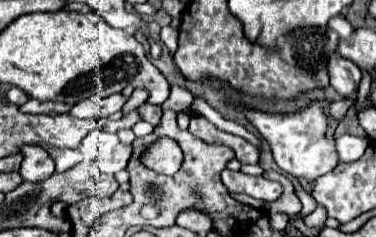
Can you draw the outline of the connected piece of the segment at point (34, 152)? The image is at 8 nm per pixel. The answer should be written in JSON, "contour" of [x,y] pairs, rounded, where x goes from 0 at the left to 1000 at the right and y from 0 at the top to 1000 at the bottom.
{"contour":[[[56,620],[56,705],[51,730],[61,747],[61,764],[120,764],[141,722],[146,722],[146,688],[130,662],[130,646],[109,620]]]}

